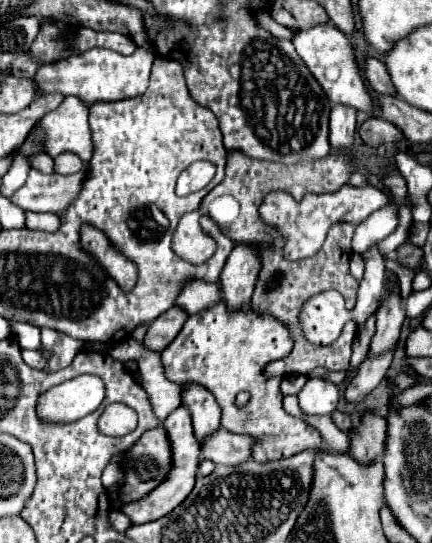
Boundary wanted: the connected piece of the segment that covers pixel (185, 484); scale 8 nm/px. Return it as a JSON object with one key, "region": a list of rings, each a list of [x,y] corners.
{"region":[[[178,406],[164,420],[164,426],[168,430],[168,436],[170,436],[170,442],[172,442],[172,450],[174,450],[174,468],[172,468],[170,476],[154,492],[150,492],[146,498],[142,498],[140,502],[124,504],[122,506],[122,512],[132,520],[132,524],[146,524],[146,522],[152,522],[152,520],[158,520],[158,518],[170,514],[190,494],[190,488],[194,488],[194,480],[196,480],[196,472],[198,472],[198,462],[200,462],[200,444],[194,438],[192,418],[190,418],[188,408],[186,406]]]}

